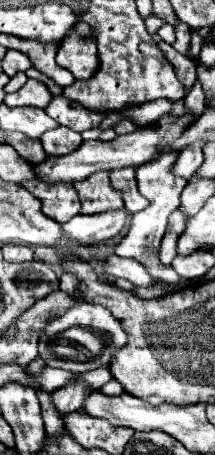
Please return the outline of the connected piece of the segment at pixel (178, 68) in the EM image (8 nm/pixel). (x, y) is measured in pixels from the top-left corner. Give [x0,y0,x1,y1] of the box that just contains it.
[157,42,195,90]

